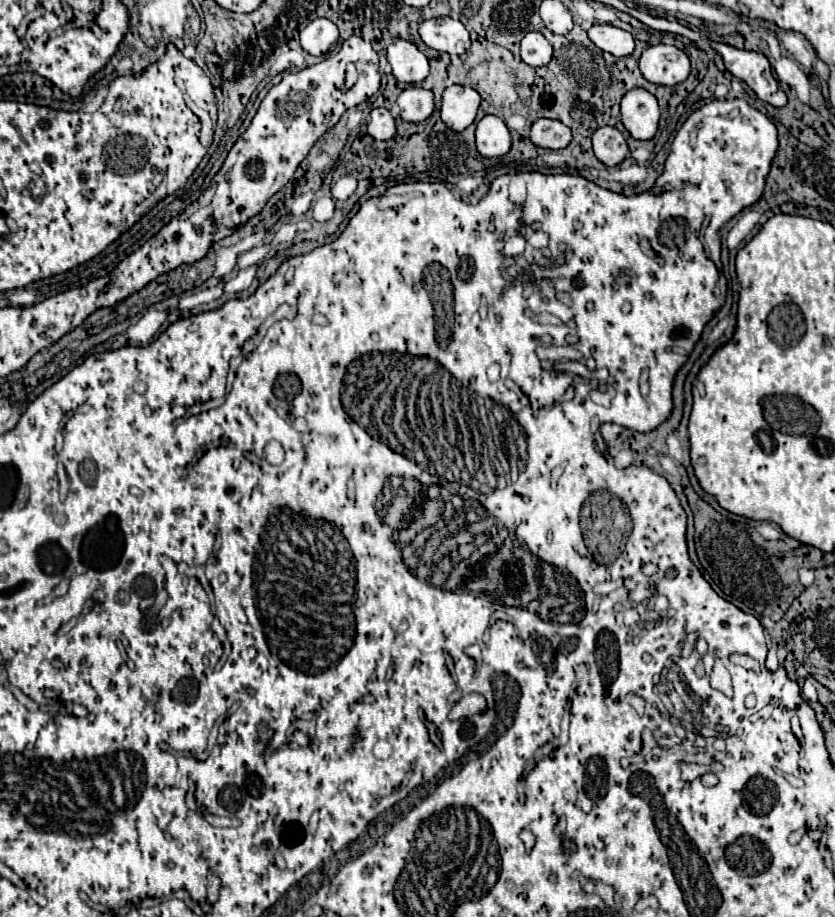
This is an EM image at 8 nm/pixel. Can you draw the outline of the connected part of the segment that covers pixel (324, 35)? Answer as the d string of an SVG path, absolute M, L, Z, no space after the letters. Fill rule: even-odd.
M316 18L300 32L300 46L312 56L324 56L336 46L338 28L326 18Z

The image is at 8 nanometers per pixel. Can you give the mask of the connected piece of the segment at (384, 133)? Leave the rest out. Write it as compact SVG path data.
M374 108L368 120L368 134L374 140L390 140L396 134L394 116L386 108Z

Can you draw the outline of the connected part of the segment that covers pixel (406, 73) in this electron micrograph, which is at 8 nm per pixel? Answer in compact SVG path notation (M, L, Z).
M396 38L388 44L388 62L398 82L418 84L428 76L428 58L408 40Z

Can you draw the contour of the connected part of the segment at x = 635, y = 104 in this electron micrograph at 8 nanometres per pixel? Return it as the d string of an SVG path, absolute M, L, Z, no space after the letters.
M632 88L620 102L620 116L632 138L650 140L656 134L660 120L656 96L644 88Z

